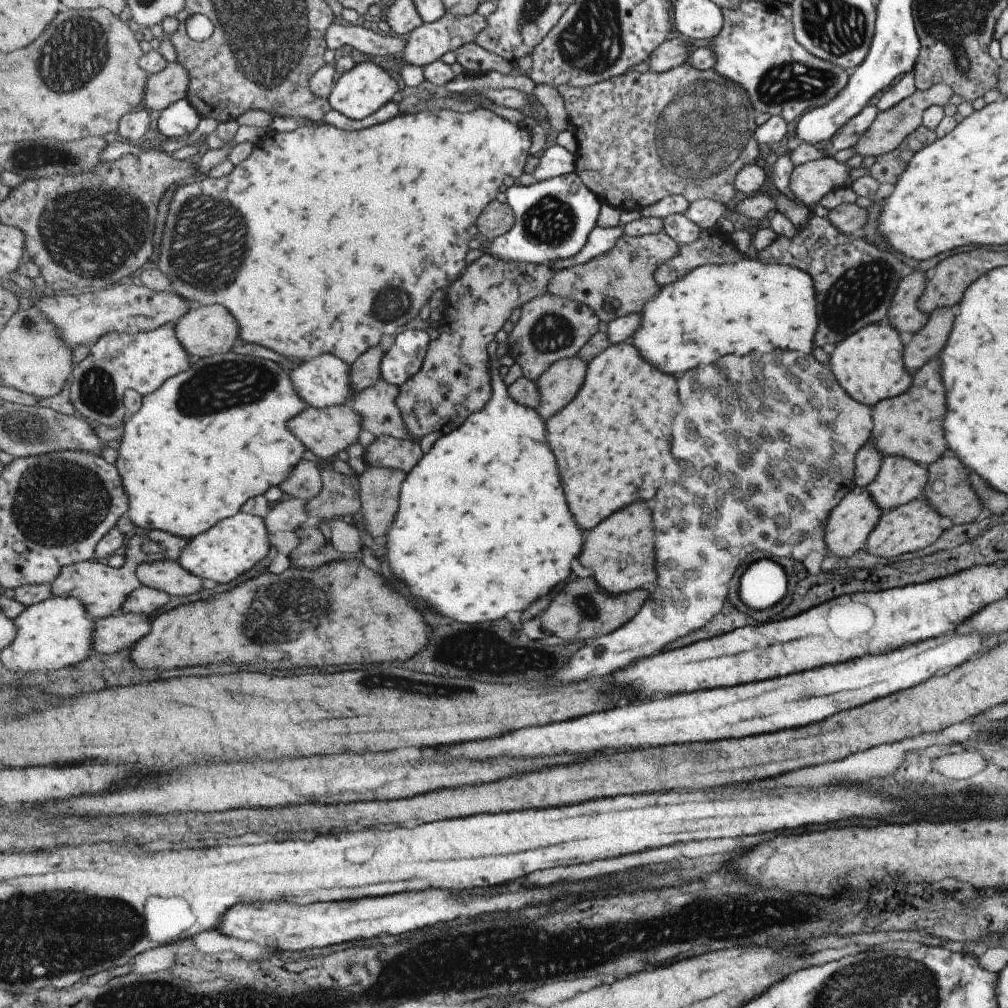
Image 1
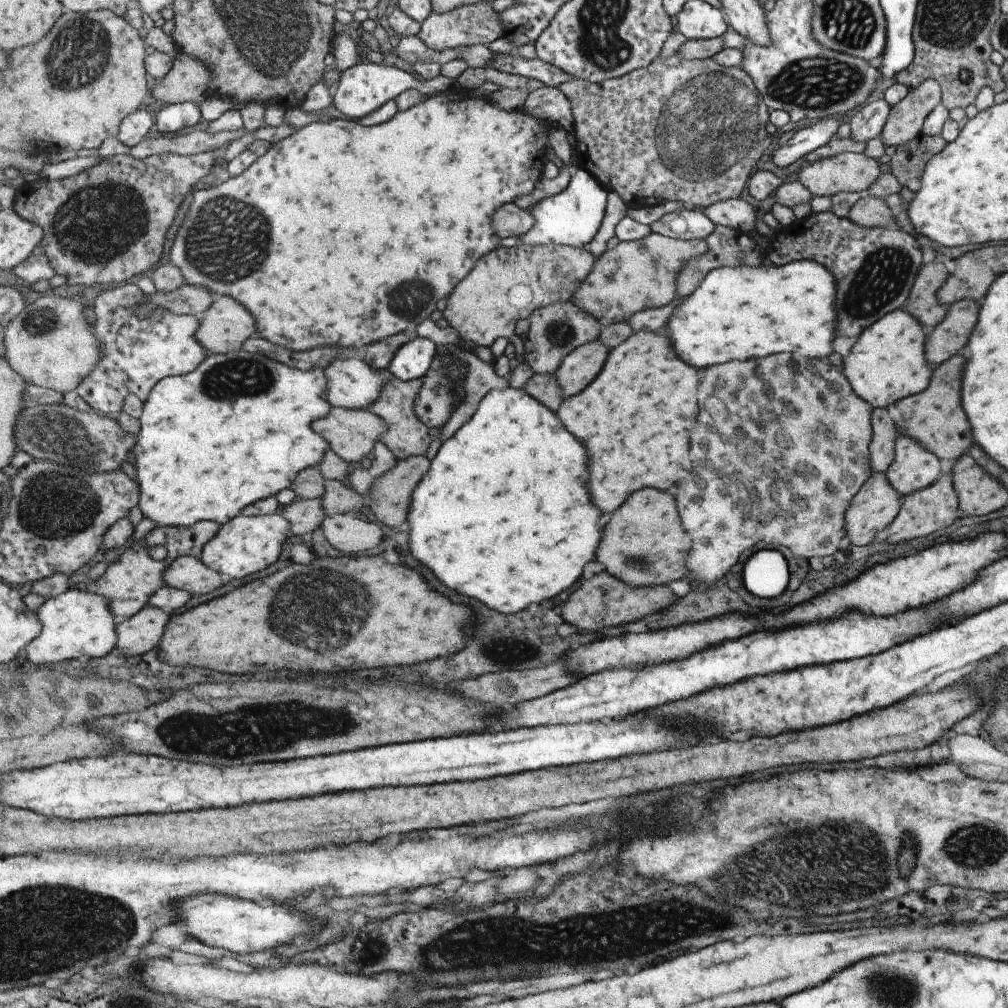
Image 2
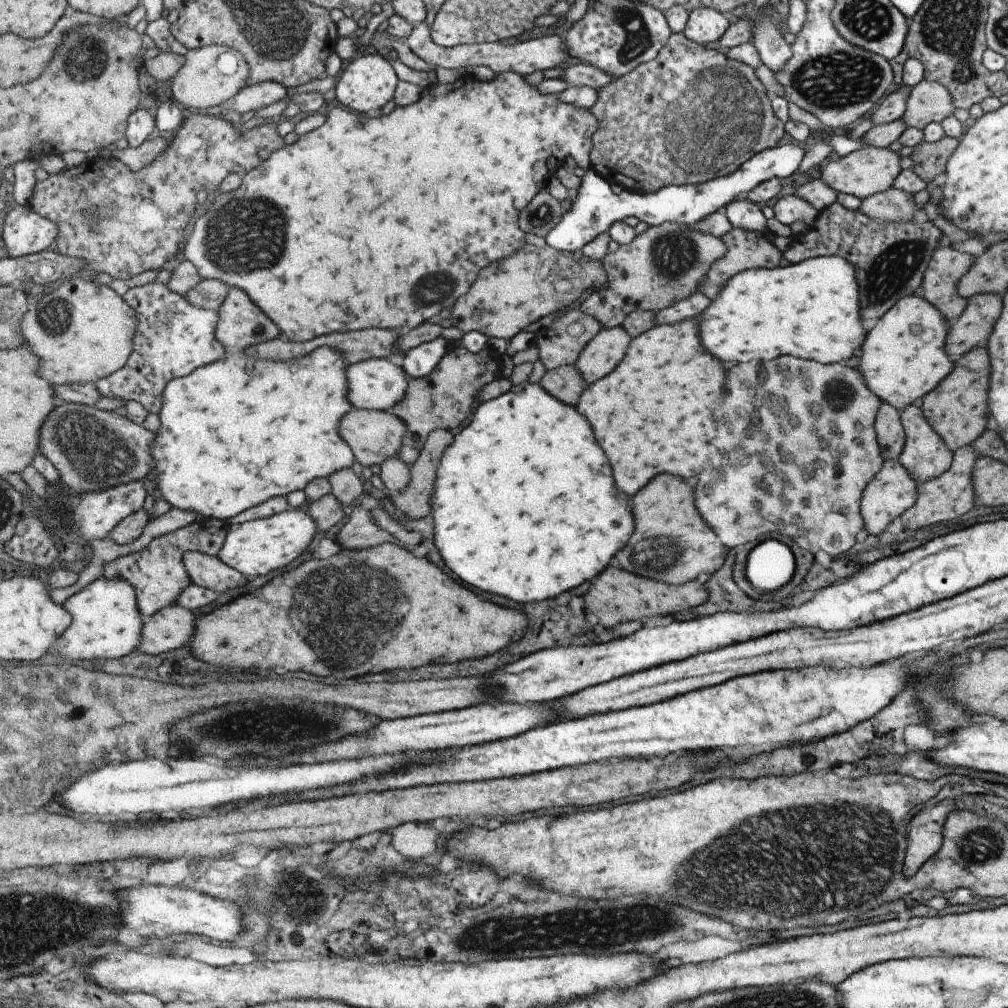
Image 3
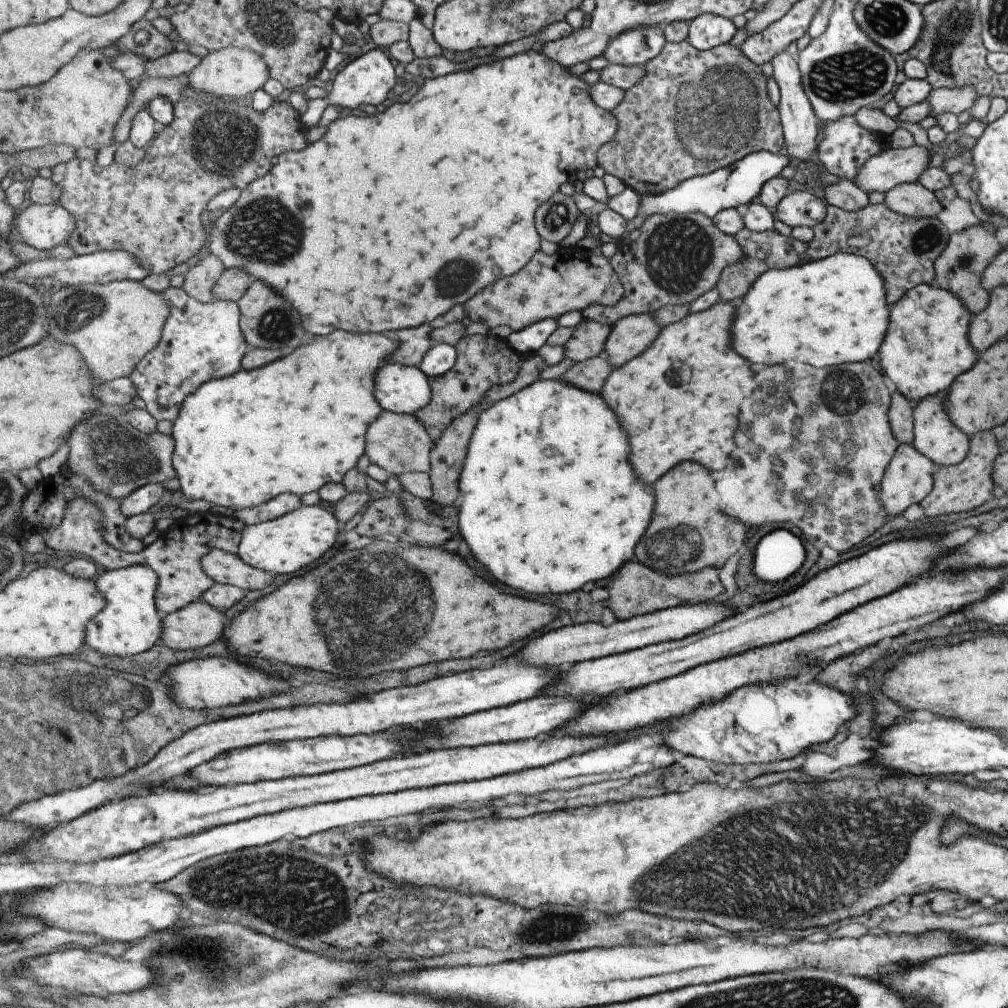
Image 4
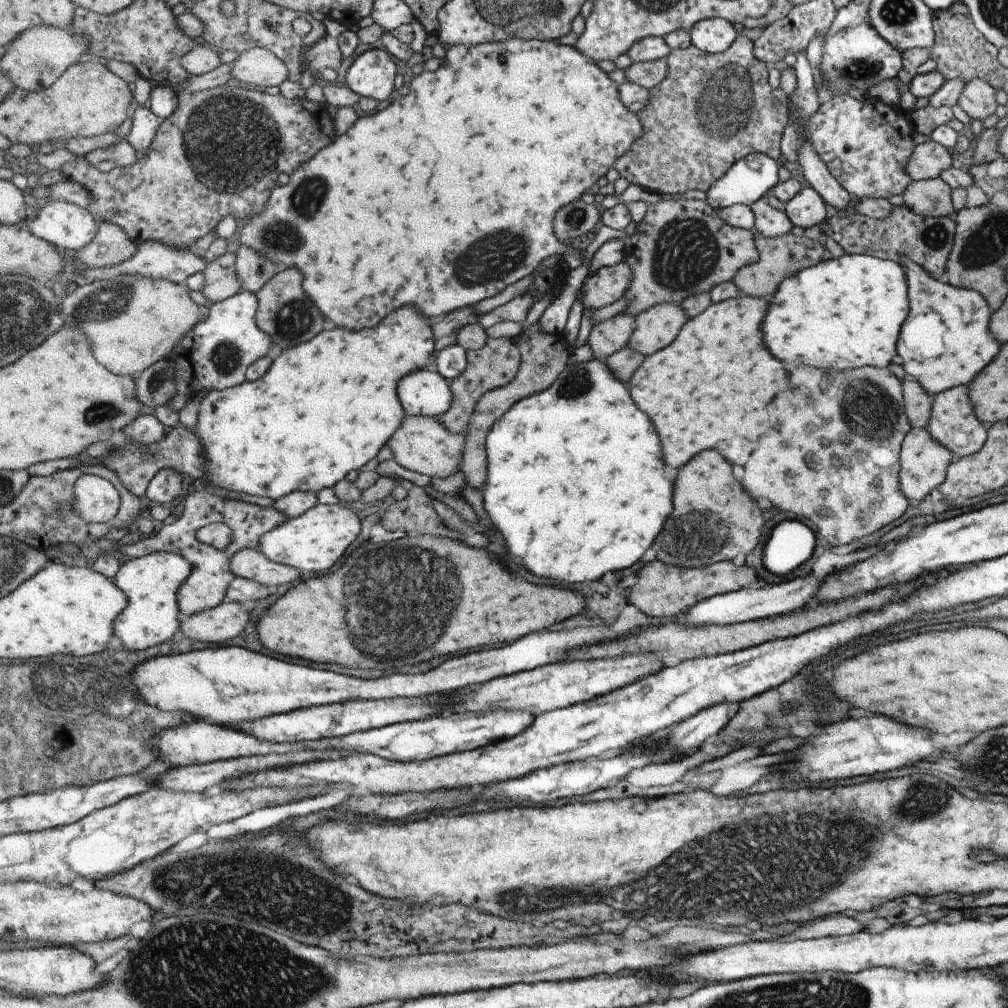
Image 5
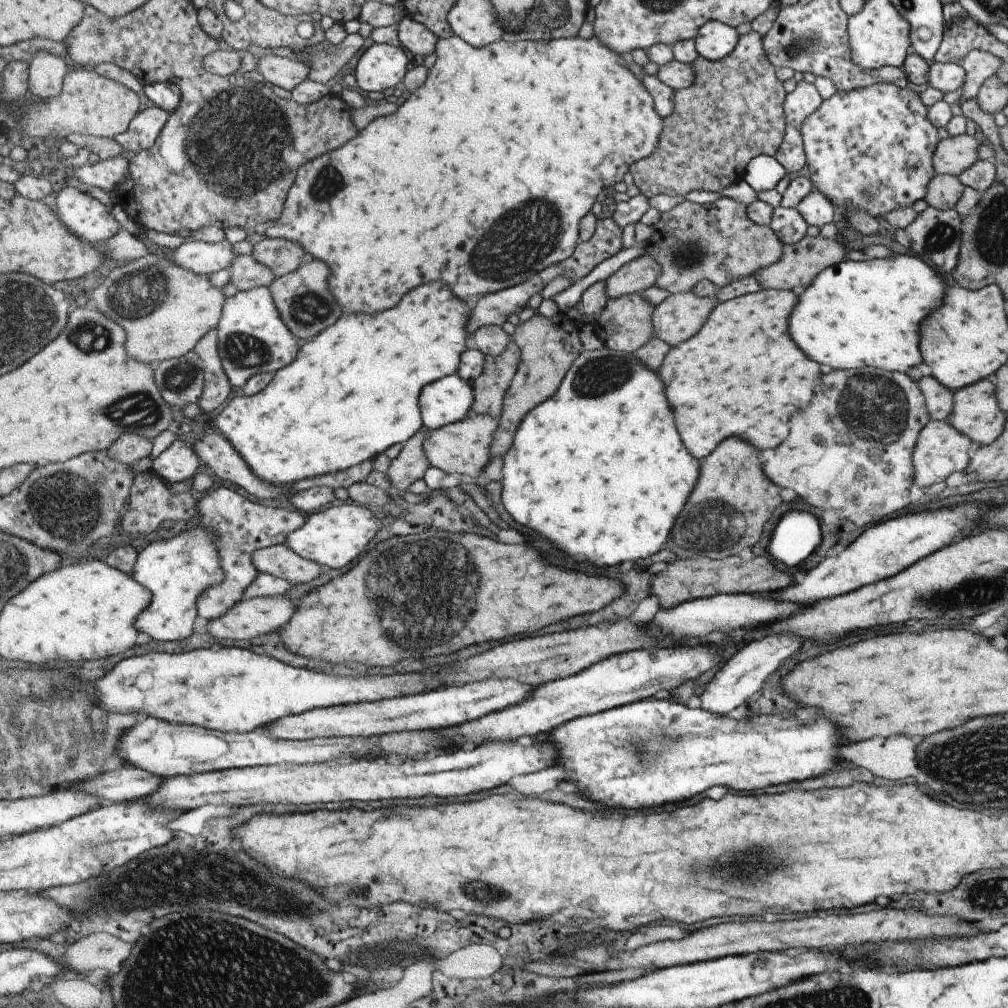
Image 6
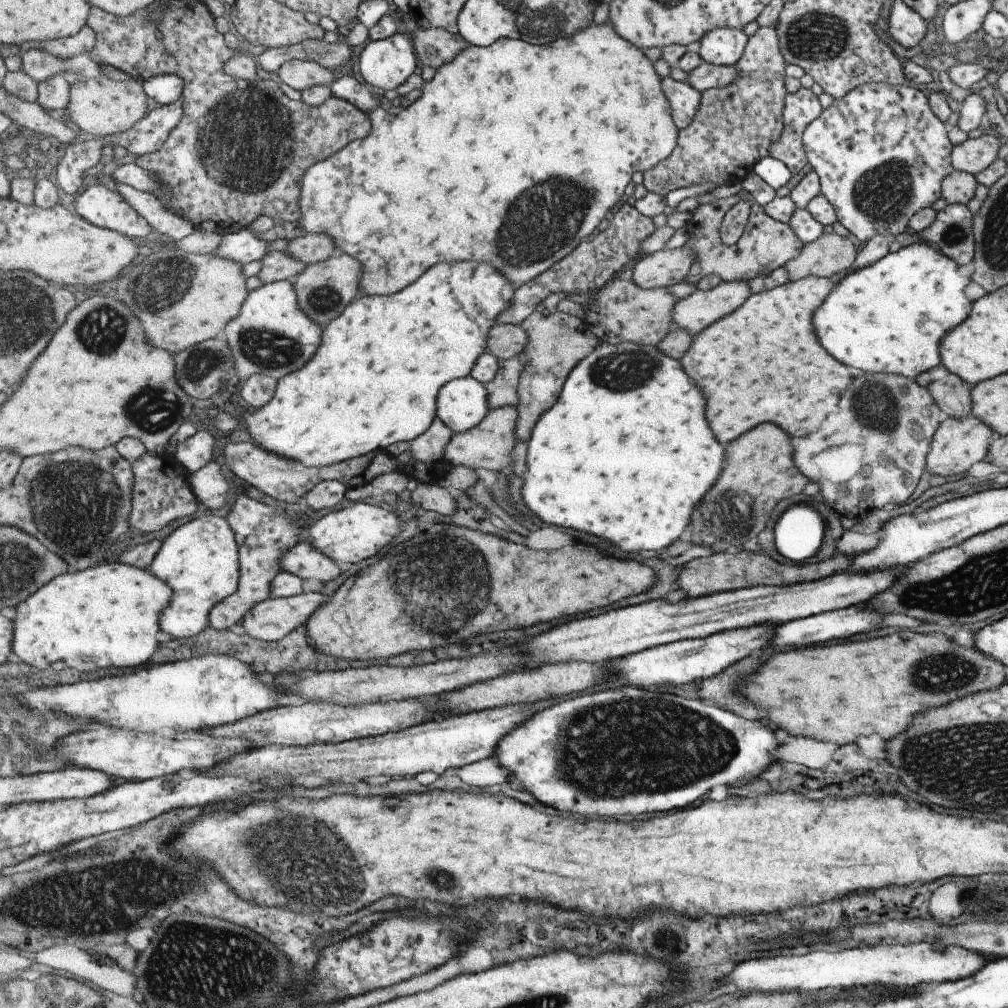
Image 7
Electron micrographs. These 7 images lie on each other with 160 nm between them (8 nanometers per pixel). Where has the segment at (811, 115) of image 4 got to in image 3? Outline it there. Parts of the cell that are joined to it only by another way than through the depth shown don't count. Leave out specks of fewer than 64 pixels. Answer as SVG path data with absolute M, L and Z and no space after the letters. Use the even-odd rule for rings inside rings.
M752 2L744 5L747 15L744 16L752 24L751 42L757 49L760 61L773 73L778 73L792 55L790 45L781 37L771 18L760 14Z

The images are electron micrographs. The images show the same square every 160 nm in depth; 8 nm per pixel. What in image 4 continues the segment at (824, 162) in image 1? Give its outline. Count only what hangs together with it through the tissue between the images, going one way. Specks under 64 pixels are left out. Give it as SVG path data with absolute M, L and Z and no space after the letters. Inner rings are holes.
M923 146L887 149L868 158L853 181L861 190L884 192L899 183L915 183L922 172L934 165L930 152Z

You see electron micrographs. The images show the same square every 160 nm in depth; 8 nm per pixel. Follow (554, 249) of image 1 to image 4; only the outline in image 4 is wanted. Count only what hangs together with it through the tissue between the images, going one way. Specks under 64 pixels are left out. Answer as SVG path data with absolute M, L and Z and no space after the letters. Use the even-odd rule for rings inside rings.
M753 151L742 156L733 164L721 167L706 175L699 175L683 182L676 187L667 189L658 195L640 195L640 205L634 218L626 221L625 232L621 238L611 238L607 234L599 233L596 238L600 247L607 243L617 244L622 238L628 237L634 229L640 229L643 219L652 214L663 213L692 213L697 212L710 219L715 213L733 207L740 209L746 206L760 193L761 187L774 176L779 175L781 169L787 165L787 155L773 154L767 151Z

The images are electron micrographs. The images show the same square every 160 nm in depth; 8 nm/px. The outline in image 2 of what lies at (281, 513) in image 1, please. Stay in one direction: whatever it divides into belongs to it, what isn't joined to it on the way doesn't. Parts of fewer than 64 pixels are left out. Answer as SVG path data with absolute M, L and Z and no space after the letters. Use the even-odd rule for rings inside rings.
M322 498L300 499L282 508L292 524L293 536L312 535L321 528L324 520L329 517L326 513Z

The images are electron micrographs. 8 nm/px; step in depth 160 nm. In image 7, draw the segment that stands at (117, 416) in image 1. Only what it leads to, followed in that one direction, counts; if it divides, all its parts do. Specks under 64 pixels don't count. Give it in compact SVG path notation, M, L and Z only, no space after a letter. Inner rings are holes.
M275 281L250 292L240 315L226 326L223 336L233 349L236 378L247 380L254 374L264 374L277 380L301 370L319 350L324 326L315 322L299 304L294 281Z

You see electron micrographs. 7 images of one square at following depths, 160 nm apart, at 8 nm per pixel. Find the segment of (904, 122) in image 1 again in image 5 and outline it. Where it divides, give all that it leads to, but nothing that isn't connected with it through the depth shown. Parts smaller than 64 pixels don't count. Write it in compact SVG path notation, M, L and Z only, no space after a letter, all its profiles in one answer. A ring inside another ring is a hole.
M971 79L959 95L957 105L970 119L983 120L995 112L995 92L987 81Z

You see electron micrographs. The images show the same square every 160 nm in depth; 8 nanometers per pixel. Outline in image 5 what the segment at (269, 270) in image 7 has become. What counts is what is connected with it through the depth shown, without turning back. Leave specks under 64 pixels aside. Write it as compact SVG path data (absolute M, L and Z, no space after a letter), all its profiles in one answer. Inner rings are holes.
M231 249L212 260L203 272L205 286L201 292L213 300L213 304L241 292L242 282L237 272L236 262L237 254L235 249Z

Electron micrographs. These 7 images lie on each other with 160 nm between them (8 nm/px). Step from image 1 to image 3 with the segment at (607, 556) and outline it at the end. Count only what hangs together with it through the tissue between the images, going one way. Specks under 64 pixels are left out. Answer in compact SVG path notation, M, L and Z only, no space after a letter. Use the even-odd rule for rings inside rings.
M659 474L635 494L633 502L634 532L615 557L623 570L670 585L682 585L693 581L701 572L714 573L724 563L728 549L700 517L693 501L693 489L683 477Z

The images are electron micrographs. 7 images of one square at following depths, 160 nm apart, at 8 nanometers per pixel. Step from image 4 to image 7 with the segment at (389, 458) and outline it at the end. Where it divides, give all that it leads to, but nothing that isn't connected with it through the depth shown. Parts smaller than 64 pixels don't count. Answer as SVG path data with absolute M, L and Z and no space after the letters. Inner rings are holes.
M506 406L491 409L485 420L474 429L464 433L455 433L446 450L445 461L448 466L466 466L473 470L508 471L513 464L513 452L517 446L519 409L516 406Z

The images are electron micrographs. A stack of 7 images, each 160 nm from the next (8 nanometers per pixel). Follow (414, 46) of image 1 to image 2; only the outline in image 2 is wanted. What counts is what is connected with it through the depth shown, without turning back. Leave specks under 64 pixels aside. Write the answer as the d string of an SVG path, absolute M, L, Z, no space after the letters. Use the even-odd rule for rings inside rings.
M491 1L478 2L473 5L461 5L453 11L435 13L422 23L418 34L426 43L436 51L464 47L467 45L491 44L497 38L505 36L506 27L500 20L501 12L495 12Z

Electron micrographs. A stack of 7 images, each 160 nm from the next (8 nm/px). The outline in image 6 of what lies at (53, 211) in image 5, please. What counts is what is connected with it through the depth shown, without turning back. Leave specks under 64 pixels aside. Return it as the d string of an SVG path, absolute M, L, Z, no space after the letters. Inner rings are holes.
M71 183L57 193L55 200L56 213L82 239L92 243L105 242L122 229L104 202Z

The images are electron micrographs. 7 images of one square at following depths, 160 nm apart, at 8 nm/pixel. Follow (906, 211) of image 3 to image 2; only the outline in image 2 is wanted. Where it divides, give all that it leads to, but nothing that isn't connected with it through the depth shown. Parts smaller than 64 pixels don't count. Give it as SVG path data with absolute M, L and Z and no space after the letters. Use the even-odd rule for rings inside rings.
M871 195L858 199L850 208L848 219L862 227L889 227L893 226L894 217L891 216L885 199Z

